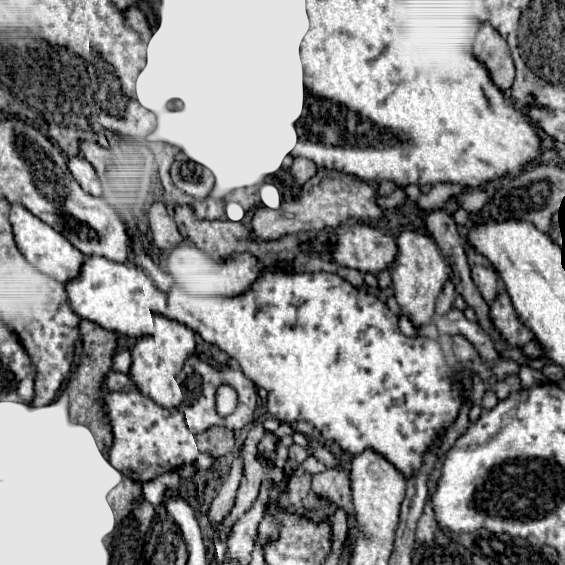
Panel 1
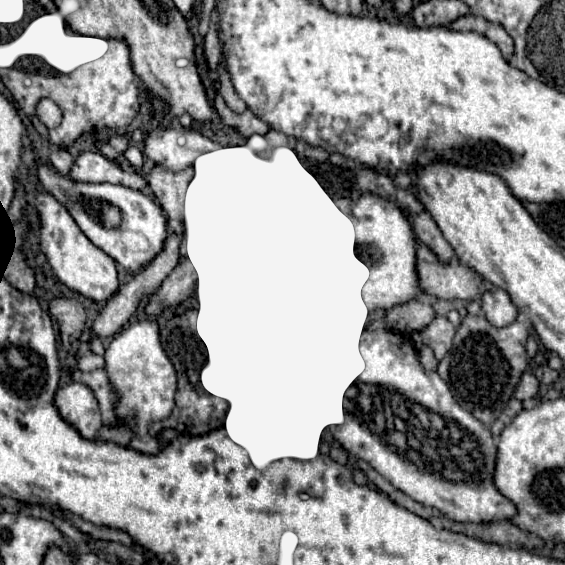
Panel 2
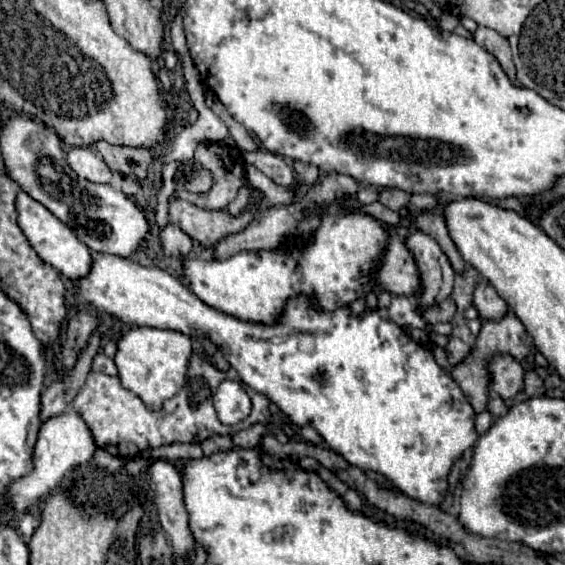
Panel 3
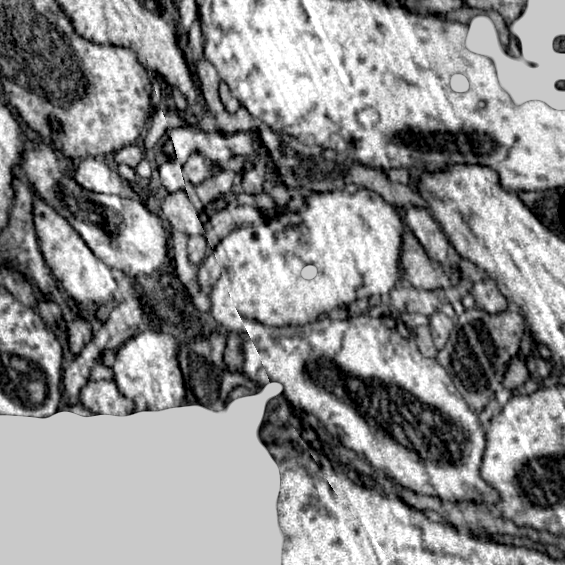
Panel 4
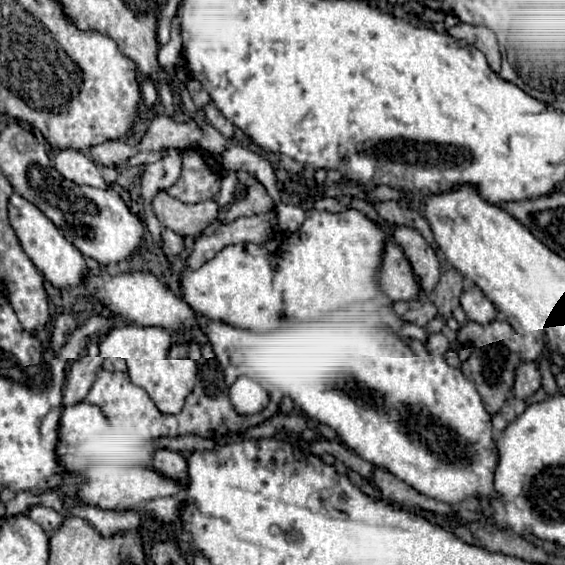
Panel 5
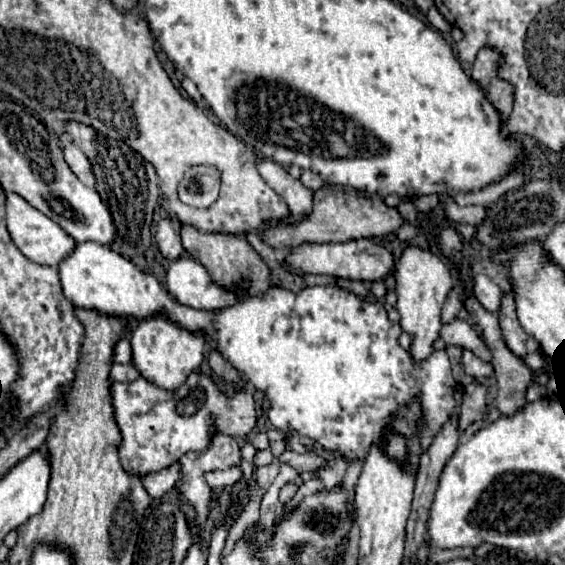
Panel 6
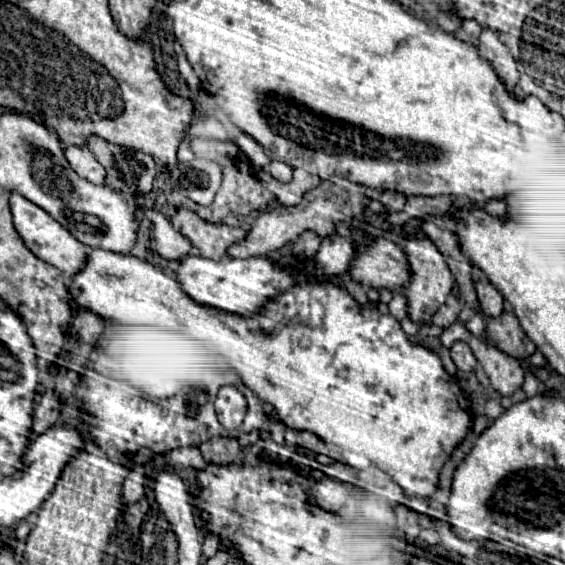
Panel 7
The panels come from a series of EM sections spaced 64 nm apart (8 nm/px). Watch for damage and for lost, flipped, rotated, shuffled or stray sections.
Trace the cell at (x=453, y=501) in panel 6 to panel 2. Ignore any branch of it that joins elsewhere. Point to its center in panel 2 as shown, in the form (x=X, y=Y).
(x=538, y=461)

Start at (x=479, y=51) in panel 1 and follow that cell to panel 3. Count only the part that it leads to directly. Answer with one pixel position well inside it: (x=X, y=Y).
(x=496, y=43)

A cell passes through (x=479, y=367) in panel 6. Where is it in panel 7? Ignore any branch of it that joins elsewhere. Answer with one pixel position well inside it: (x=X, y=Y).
(x=463, y=357)

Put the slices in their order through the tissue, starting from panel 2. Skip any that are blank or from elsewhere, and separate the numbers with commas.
2, 4, 5, 3, 7, 1, 6

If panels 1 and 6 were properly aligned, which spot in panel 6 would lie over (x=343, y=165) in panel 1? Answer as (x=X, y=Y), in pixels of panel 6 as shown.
(x=347, y=177)

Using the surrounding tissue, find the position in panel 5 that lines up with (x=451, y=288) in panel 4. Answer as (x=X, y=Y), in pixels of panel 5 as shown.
(x=442, y=300)

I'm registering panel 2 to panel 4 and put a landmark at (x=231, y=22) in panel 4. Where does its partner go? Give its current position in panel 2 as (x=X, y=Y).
(x=236, y=32)

